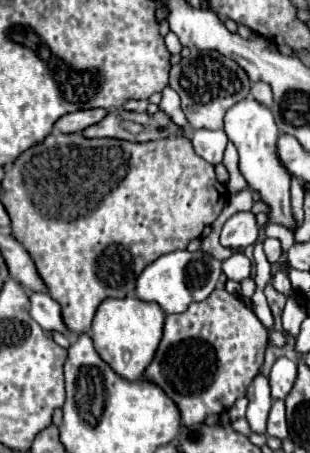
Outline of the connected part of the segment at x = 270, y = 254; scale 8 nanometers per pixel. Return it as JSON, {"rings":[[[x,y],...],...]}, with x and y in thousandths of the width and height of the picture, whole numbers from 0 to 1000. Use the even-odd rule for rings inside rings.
{"rings":[[[855,525],[848,539],[855,539],[855,565],[861,565],[861,574],[874,583],[894,578],[900,565],[906,565],[906,534],[894,525]]]}

